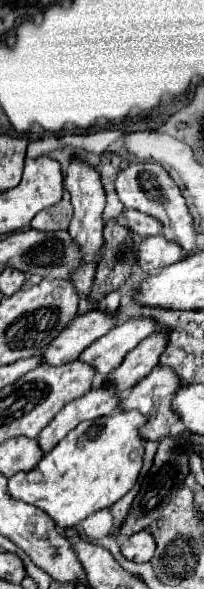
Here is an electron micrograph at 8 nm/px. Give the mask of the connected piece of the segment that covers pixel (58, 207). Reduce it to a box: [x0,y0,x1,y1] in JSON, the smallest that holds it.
[31,198,71,230]

